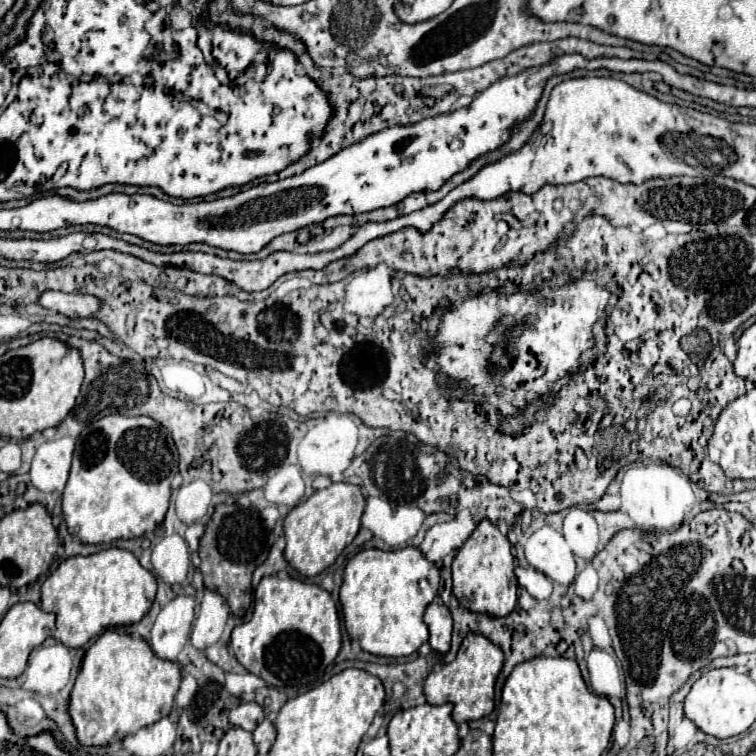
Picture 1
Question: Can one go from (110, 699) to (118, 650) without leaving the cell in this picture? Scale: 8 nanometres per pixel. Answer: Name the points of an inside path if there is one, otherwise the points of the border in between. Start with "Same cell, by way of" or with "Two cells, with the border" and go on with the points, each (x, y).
Same cell, by way of (116, 675)

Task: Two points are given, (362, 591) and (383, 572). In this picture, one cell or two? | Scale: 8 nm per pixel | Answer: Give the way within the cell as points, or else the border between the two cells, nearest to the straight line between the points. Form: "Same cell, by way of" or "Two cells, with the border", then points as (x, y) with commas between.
Same cell, by way of (369, 590)

